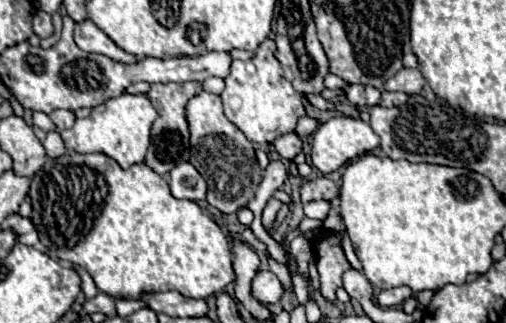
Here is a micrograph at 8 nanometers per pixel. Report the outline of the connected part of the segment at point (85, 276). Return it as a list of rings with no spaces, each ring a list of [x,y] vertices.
[[[74,266],[74,270],[76,270],[76,272],[80,274],[80,278],[82,278],[82,290],[84,290],[84,294],[86,294],[88,298],[96,296],[96,294],[98,294],[98,288],[96,288],[96,284],[92,282],[90,274],[88,274],[82,266]]]

